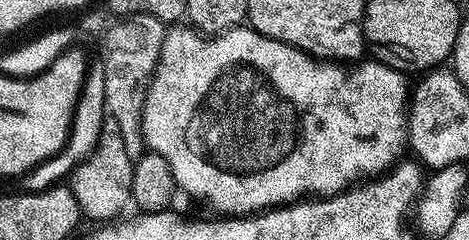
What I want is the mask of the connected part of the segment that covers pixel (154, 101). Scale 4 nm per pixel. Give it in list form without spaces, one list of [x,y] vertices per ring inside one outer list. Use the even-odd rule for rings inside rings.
[[[175,24],[168,29],[167,35],[163,38],[161,56],[145,96],[143,144],[150,153],[161,156],[165,164],[169,164],[176,187],[182,193],[184,190],[189,197],[200,198],[205,205],[212,206],[215,209],[212,211],[219,216],[250,216],[277,206],[294,204],[308,196],[342,194],[344,190],[364,180],[388,173],[404,157],[403,149],[406,151],[409,146],[409,82],[407,86],[406,80],[408,81],[404,71],[395,70],[384,62],[363,60],[348,68],[338,62],[313,58],[304,50],[298,50],[281,40],[273,40],[251,29],[247,24],[214,36],[204,36],[187,24]]]

